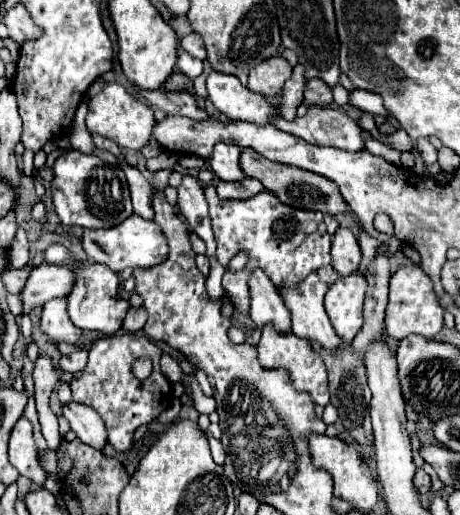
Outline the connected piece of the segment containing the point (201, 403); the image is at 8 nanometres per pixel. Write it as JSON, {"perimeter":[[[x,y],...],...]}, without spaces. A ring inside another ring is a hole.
{"perimeter":[[[191,377],[188,383],[190,396],[192,397],[194,407],[201,413],[209,415],[216,411],[216,402],[213,397],[207,397],[203,394],[199,383],[195,377]]]}

